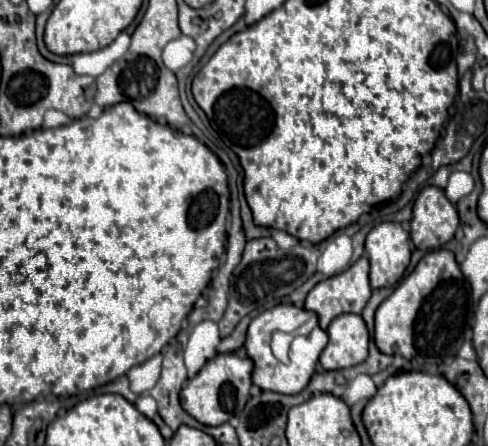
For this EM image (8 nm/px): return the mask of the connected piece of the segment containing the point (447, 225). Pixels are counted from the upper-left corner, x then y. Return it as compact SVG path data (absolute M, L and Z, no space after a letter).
M425 186L413 204L411 240L415 248L429 250L441 248L449 242L459 226L455 206L447 200L445 192L437 186Z

